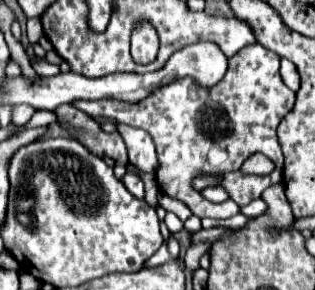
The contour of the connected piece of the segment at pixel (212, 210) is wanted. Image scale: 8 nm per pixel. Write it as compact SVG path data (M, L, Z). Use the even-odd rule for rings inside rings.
M253 44L243 48L237 56L229 58L229 70L223 76L223 80L213 88L197 86L191 78L179 78L177 82L171 82L169 86L161 86L161 90L155 90L149 94L149 98L143 98L141 102L124 102L121 100L96 100L87 102L75 102L75 108L87 112L89 116L101 116L111 118L135 128L143 128L151 134L157 150L159 168L155 172L159 190L171 198L181 200L191 208L193 214L199 218L231 218L239 214L239 206L225 206L214 202L207 202L199 190L193 190L193 178L201 174L213 174L213 172L233 172L239 170L241 164L255 152L265 154L271 162L275 162L277 168L283 168L283 154L281 146L277 142L277 126L283 120L283 116L293 108L295 104L295 92L289 90L281 76L279 76L279 56L261 44Z

